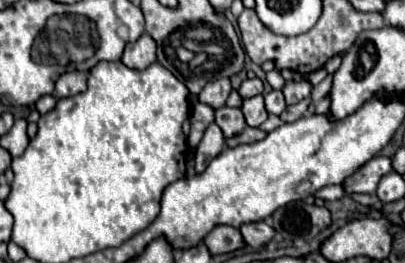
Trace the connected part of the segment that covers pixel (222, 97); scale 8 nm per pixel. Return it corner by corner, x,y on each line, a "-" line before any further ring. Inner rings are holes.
218,78
218,80
208,82
202,88
202,92
198,94
198,98
200,98
200,102
204,102
204,104
212,106
214,110
218,110
218,108
222,108
226,104
226,98
228,98
230,92
232,92
230,78

